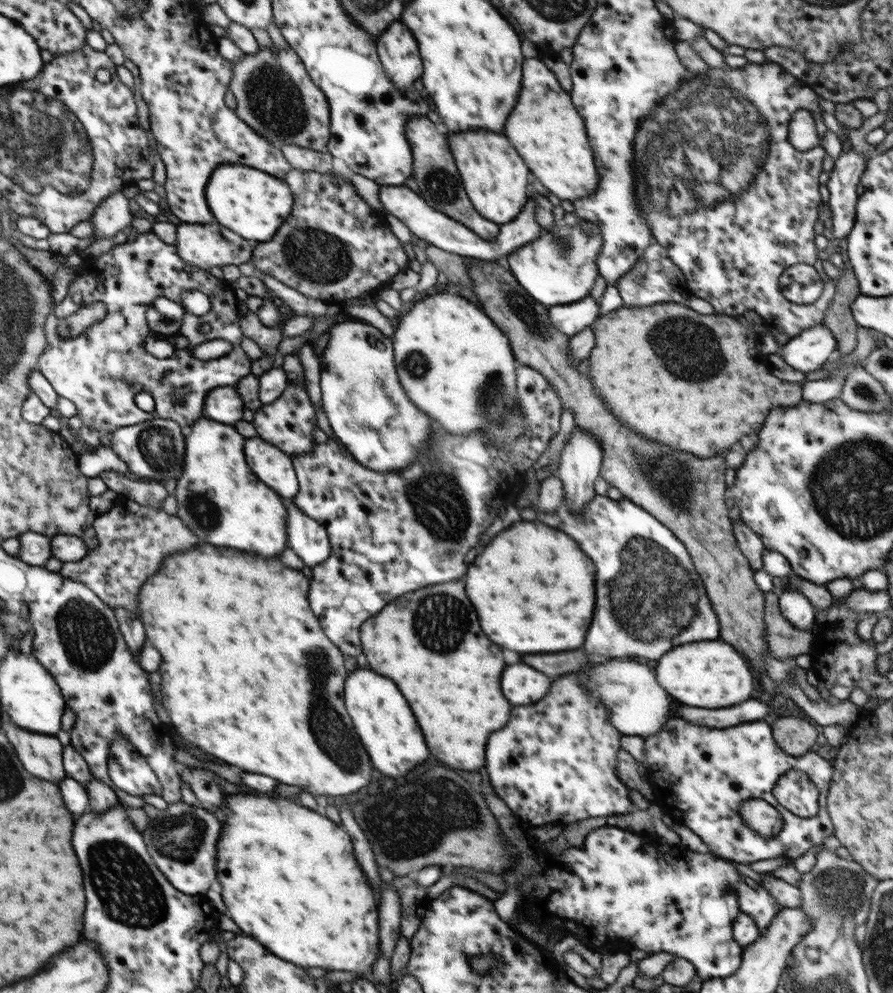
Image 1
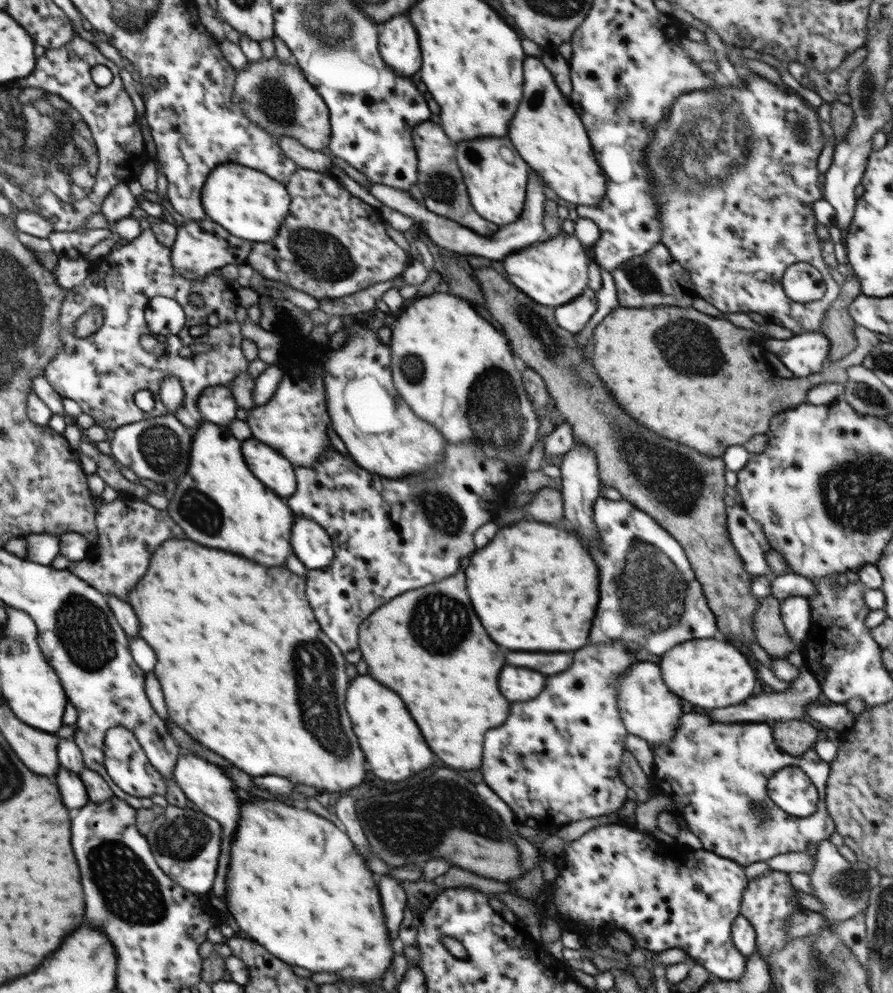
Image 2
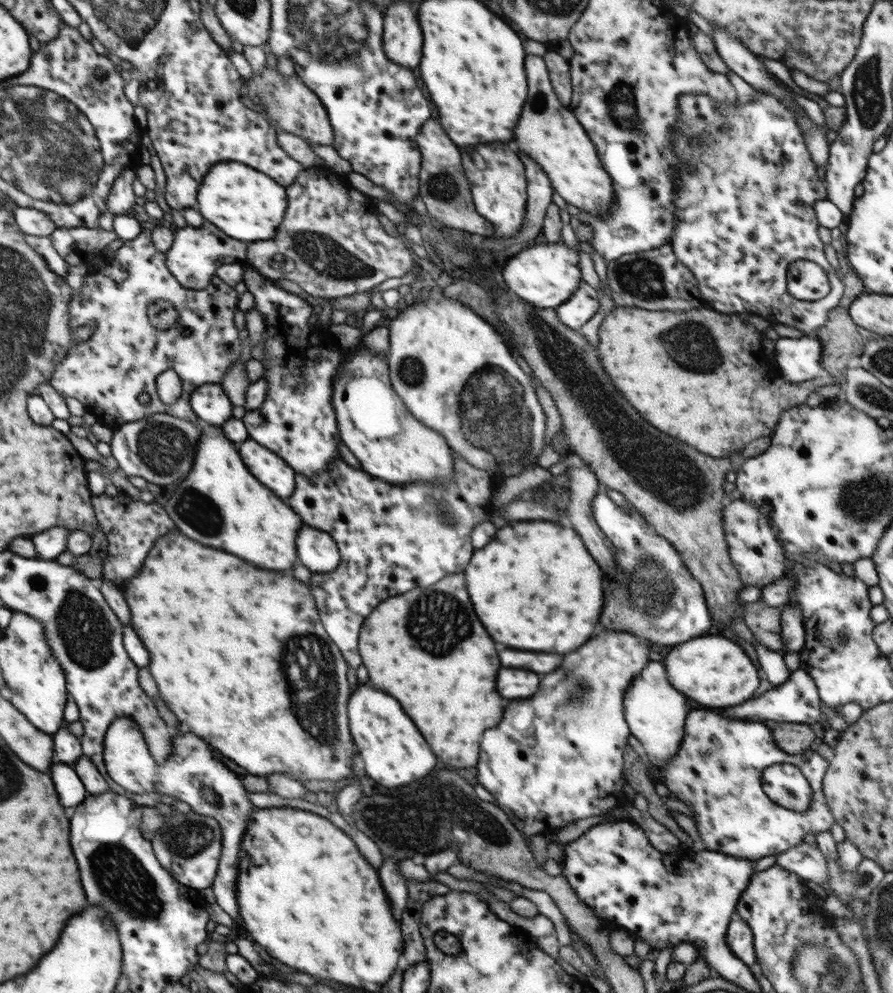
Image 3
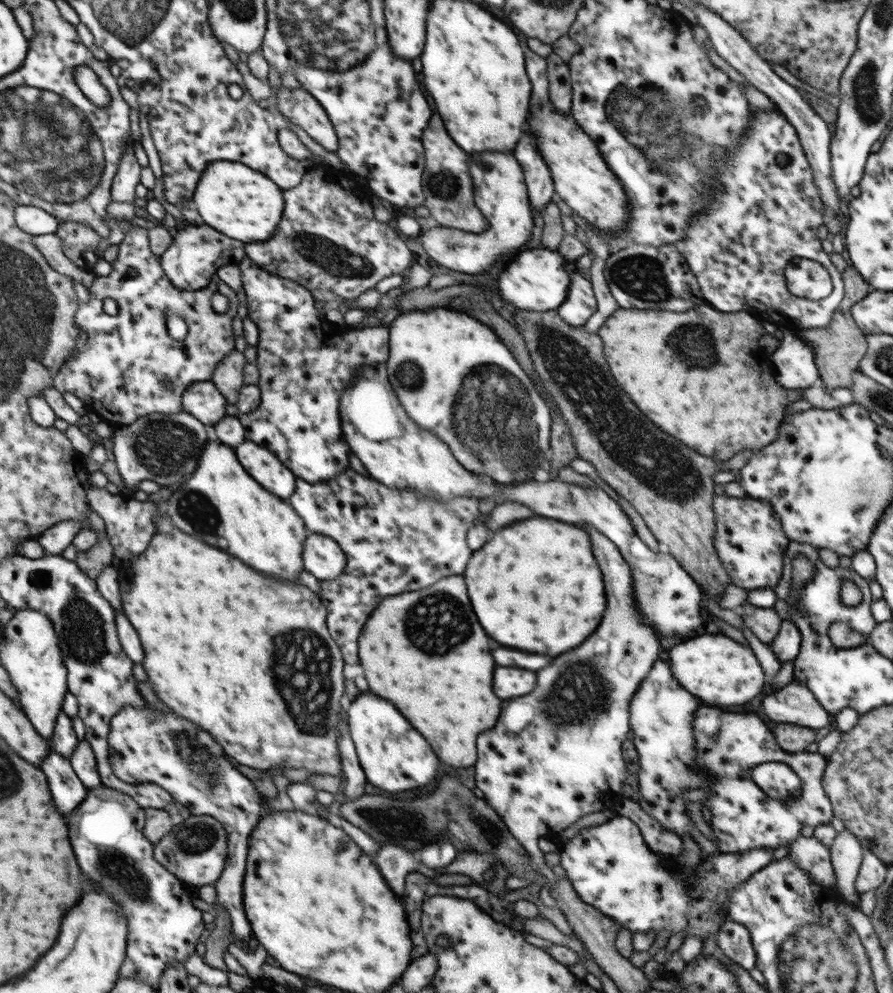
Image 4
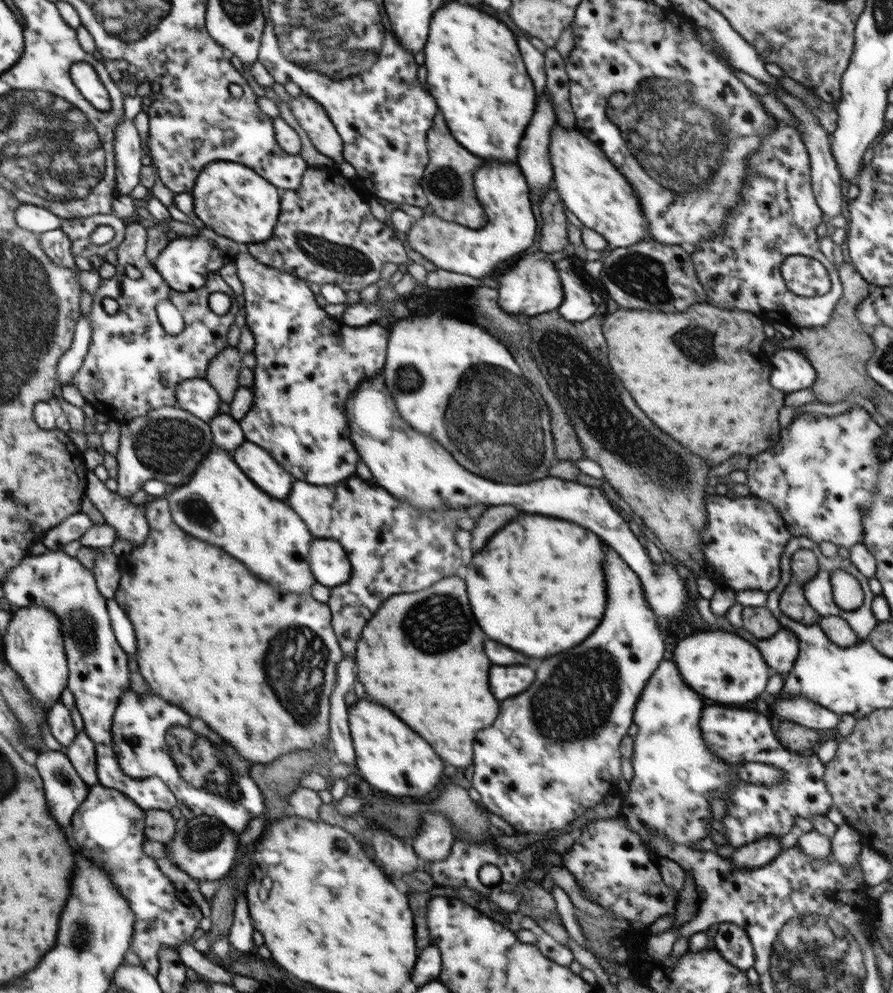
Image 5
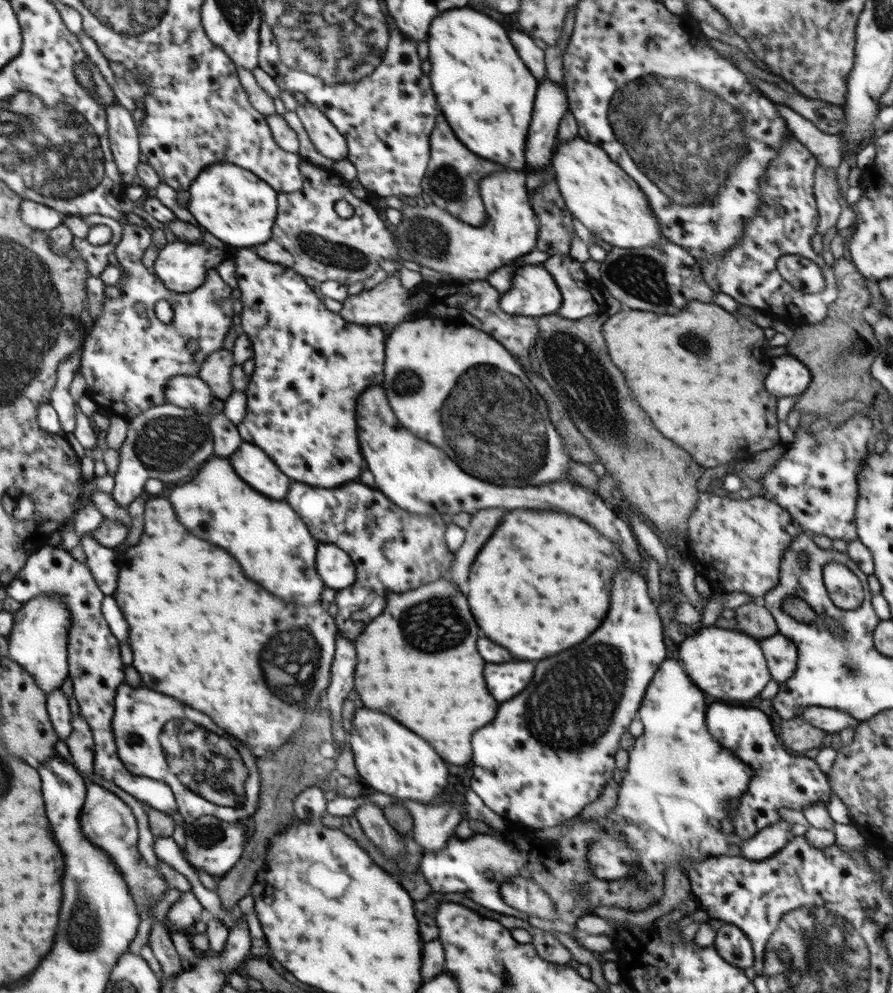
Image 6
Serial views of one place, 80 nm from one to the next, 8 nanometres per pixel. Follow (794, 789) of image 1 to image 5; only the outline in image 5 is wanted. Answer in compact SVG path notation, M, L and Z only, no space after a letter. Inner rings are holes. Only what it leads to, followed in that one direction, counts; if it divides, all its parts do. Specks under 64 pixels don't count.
M664 659L656 667L634 707L633 722L638 726L638 732L633 737L634 754L631 760L634 776L629 782L628 796L621 796L624 806L620 808L620 818L630 824L633 833L636 832L642 839L655 861L659 857L655 850L652 852L649 848L650 830L670 838L672 843L676 842L675 845L684 845L697 851L714 850L716 844L708 832L712 826L716 826L716 822L708 822L712 816L708 806L712 799L708 792L725 791L742 781L772 786L785 778L783 770L764 763L726 764L710 754L698 728L704 702L688 688L678 667L670 660Z

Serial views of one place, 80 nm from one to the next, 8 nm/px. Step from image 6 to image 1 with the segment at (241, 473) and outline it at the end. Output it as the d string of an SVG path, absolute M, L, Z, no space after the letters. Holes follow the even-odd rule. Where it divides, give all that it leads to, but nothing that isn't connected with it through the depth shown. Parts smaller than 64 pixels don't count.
M259 437L246 439L243 451L252 473L273 488L285 501L290 501L298 494L299 482L293 468L292 456Z

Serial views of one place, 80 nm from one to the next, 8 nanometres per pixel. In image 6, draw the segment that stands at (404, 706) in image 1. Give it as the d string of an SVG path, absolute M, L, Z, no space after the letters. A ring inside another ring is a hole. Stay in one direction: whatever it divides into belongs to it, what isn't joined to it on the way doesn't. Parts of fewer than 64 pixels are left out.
M358 708L354 718L352 718L350 744L352 744L357 771L366 780L362 784L368 784L378 792L393 796L396 799L426 804L426 802L432 802L434 798L438 798L448 784L448 768L446 768L444 760L432 750L432 746L426 740L422 740L420 736L416 736L414 732L410 732L408 728L404 728L394 718L386 716L384 712L374 712L370 708Z

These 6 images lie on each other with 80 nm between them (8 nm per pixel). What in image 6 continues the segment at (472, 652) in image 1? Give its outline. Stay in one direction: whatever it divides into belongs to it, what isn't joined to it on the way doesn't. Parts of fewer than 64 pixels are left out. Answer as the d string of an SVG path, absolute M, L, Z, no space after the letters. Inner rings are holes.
M442 577L405 593L389 594L382 614L373 618L356 638L356 692L362 704L394 716L400 724L430 742L446 762L456 766L470 762L472 734L490 724L498 710L498 702L490 696L484 682L486 662L478 654L476 638L478 626L470 614L466 596L450 579Z

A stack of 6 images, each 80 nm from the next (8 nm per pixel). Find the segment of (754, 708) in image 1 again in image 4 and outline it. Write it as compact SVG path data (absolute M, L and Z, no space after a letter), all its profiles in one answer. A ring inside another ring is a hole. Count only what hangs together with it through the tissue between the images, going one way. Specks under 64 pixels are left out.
M790 682L775 689L760 702L760 712L777 723L790 723L811 729L834 724L834 715L821 707L814 693L802 683Z

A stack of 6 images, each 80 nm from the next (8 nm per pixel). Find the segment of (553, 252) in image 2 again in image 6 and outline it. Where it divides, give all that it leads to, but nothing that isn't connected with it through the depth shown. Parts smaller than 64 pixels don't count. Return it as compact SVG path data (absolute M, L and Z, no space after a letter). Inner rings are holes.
M542 263L523 264L513 273L511 288L501 294L500 308L509 315L536 319L556 313L562 293Z

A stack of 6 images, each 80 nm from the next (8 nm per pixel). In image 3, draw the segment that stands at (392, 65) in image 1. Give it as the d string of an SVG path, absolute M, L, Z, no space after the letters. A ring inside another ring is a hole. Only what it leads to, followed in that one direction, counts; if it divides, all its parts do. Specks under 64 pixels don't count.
M396 2L385 9L382 48L392 63L412 71L422 58L422 32L408 2Z

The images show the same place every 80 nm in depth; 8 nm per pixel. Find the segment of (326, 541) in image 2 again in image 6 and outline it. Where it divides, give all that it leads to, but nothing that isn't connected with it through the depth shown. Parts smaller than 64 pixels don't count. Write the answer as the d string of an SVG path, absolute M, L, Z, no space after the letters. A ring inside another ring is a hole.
M318 543L315 567L328 588L339 591L355 583L356 569L353 560L334 543Z

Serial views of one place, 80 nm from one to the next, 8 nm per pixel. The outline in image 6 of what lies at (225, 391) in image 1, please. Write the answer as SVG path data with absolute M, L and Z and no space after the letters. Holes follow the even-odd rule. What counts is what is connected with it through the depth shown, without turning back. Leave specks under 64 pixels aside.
M173 376L165 386L166 404L194 409L202 417L210 412L215 396L199 376Z

